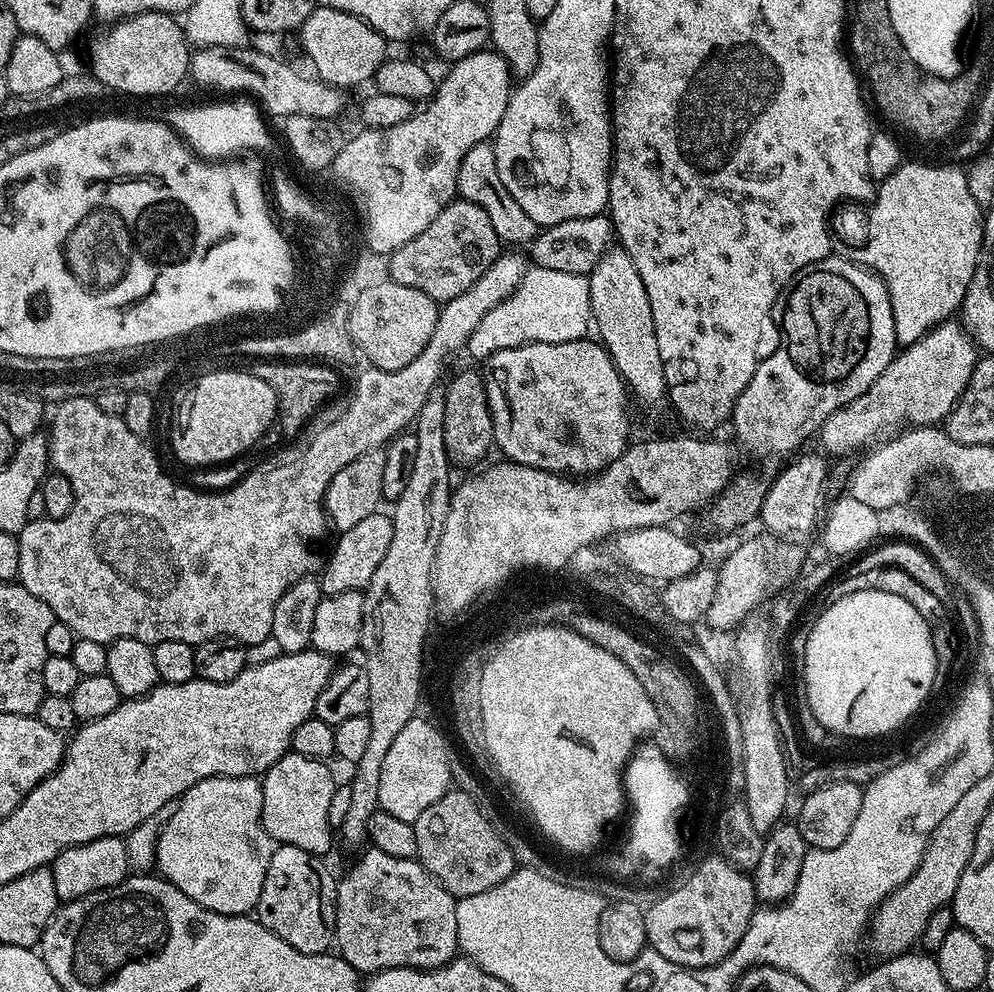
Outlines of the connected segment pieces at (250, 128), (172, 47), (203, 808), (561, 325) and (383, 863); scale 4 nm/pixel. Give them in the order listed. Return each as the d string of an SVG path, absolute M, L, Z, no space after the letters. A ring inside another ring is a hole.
M244 96L217 100L220 101L194 106L174 106L162 114L162 119L184 138L188 147L201 159L224 162L237 157L234 155L243 150L254 151L261 157L283 151L279 137L272 134L264 122L263 111L254 100Z
M143 12L128 16L111 25L112 32L92 40L91 75L96 81L128 96L164 96L183 80L189 79L188 64L192 52L184 25L175 15L167 12Z
M208 776L199 780L179 797L174 814L163 821L156 843L156 863L159 875L169 880L186 898L227 916L251 913L262 894L262 882L270 866L274 841L262 826L261 781L255 776Z
M532 266L524 273L520 285L484 315L478 326L474 326L466 352L479 362L484 362L498 350L521 348L524 344L583 340L589 335L591 324L592 307L587 275Z
M368 846L352 864L352 869L339 877L336 886L336 934L335 951L354 970L361 974L381 972L387 968L441 968L457 959L458 918L457 897L450 895L444 887L426 871L419 860L394 858L382 854L382 850Z

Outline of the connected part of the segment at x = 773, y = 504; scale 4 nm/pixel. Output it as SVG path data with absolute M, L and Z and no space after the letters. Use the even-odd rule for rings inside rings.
M819 451L797 455L768 485L768 493L760 507L759 519L769 533L780 538L796 538L792 536L804 536L812 528L812 523L821 517L824 500L824 483L828 480L828 464Z

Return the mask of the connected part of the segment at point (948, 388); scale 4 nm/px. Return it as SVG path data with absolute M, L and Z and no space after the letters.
M959 319L946 320L937 328L931 328L921 340L897 351L890 366L878 374L874 386L870 386L866 394L858 394L854 402L834 410L834 414L826 418L818 431L819 447L829 457L844 456L887 428L936 426L947 421L965 386L973 383L977 359L976 342Z

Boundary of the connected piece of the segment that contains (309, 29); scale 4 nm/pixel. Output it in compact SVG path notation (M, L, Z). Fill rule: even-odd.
M323 6L313 7L310 18L298 30L300 44L313 64L315 75L336 88L351 90L355 84L364 84L375 77L376 71L386 60L386 41L364 20L342 10Z

